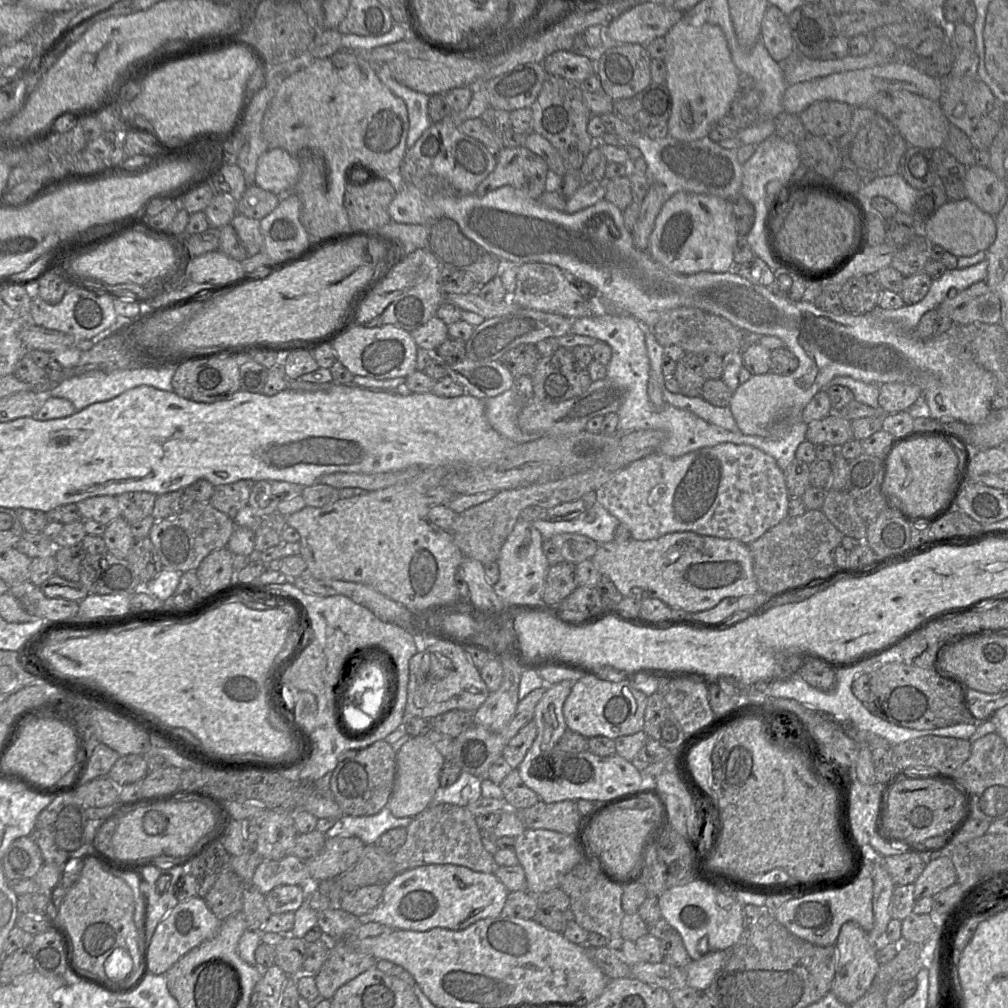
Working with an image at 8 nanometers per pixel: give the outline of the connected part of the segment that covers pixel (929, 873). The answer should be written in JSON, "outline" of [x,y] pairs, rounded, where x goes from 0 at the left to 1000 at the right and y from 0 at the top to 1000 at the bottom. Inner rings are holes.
{"outline":[[[936,849],[919,858],[907,876],[908,894],[926,890],[949,876],[949,866],[943,850]]]}

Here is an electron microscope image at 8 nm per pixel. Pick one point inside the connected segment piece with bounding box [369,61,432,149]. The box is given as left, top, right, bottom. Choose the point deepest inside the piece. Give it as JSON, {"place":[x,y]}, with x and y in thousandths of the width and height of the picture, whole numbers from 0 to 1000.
{"place":[413,102]}

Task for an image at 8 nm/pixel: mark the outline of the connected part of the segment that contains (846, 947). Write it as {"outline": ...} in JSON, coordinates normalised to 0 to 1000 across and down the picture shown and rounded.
{"outline":[[[842,914],[835,918],[828,937],[830,955],[824,979],[824,984],[834,995],[847,996],[864,981],[867,970],[873,961],[870,952],[870,937],[864,932],[862,926],[850,916]]]}

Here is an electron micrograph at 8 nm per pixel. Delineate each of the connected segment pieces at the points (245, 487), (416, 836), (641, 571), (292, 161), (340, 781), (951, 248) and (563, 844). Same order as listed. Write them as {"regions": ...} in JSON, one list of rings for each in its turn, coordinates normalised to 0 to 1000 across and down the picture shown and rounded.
{"regions":[[[[237,476],[229,480],[213,482],[208,500],[232,515],[234,510],[246,501],[252,479],[249,476]]],[[[450,798],[425,800],[410,812],[403,822],[402,836],[389,846],[393,867],[428,857],[455,858],[484,867],[491,867],[495,861],[489,848],[482,843],[482,829],[474,821],[471,811],[462,801]]],[[[678,527],[663,529],[655,534],[641,537],[627,535],[625,538],[612,539],[608,536],[594,540],[585,556],[597,571],[602,571],[609,578],[618,592],[651,593],[665,603],[676,603],[682,608],[703,605],[721,592],[746,590],[753,586],[742,540],[731,535],[717,535]]],[[[266,148],[255,161],[253,184],[281,194],[291,189],[299,172],[297,160],[285,150]]],[[[376,734],[354,746],[344,746],[338,751],[326,769],[326,782],[341,809],[371,809],[384,800],[393,771],[393,748],[388,738]]],[[[963,198],[939,199],[913,227],[923,242],[930,242],[948,255],[978,249],[988,236],[987,214],[973,208]]],[[[522,822],[511,831],[510,845],[521,865],[523,885],[538,886],[555,880],[558,870],[575,856],[570,834],[565,827],[543,822]]]]}

